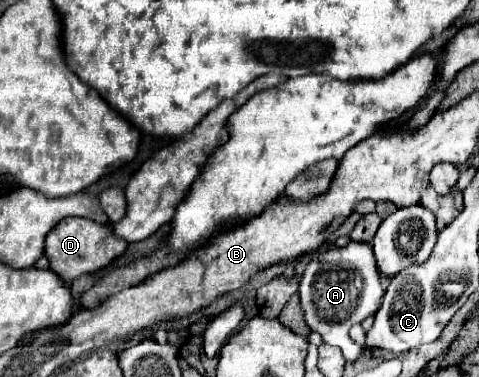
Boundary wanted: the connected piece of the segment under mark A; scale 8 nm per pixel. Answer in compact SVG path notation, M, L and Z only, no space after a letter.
M350 241L346 247L328 247L326 253L318 253L306 267L300 281L300 299L306 323L316 331L326 345L340 347L346 361L354 361L364 351L362 345L352 343L348 331L352 325L362 323L368 315L374 315L382 305L382 283L374 261L372 247L368 243Z

